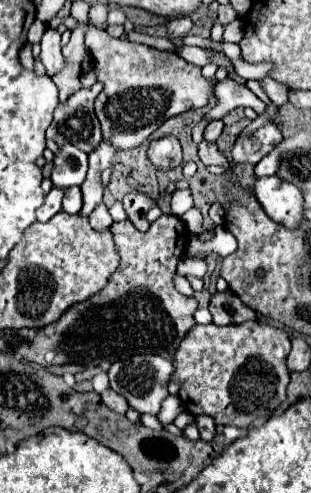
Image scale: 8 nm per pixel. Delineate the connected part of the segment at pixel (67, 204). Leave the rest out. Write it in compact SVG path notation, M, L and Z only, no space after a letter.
M68 187L64 191L64 201L62 201L62 209L70 215L76 215L82 207L82 193L80 187Z

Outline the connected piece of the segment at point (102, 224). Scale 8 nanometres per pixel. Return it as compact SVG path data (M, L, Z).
M98 205L98 207L92 211L92 215L90 215L90 225L92 225L92 229L96 229L96 231L106 231L106 229L110 227L110 223L112 223L112 217L108 215L106 205Z

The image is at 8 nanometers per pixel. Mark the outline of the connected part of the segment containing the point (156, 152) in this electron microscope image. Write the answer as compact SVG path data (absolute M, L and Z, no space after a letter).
M166 135L150 143L148 159L158 169L174 169L182 163L182 147L174 135Z

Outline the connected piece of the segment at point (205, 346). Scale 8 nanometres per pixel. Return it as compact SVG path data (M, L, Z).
M246 321L242 325L196 325L180 343L174 367L176 375L172 381L180 381L180 399L184 409L192 415L210 415L218 425L234 427L254 427L256 421L264 415L270 415L286 401L286 385L290 381L290 371L284 367L288 355L290 339L282 329L276 329L266 323Z

